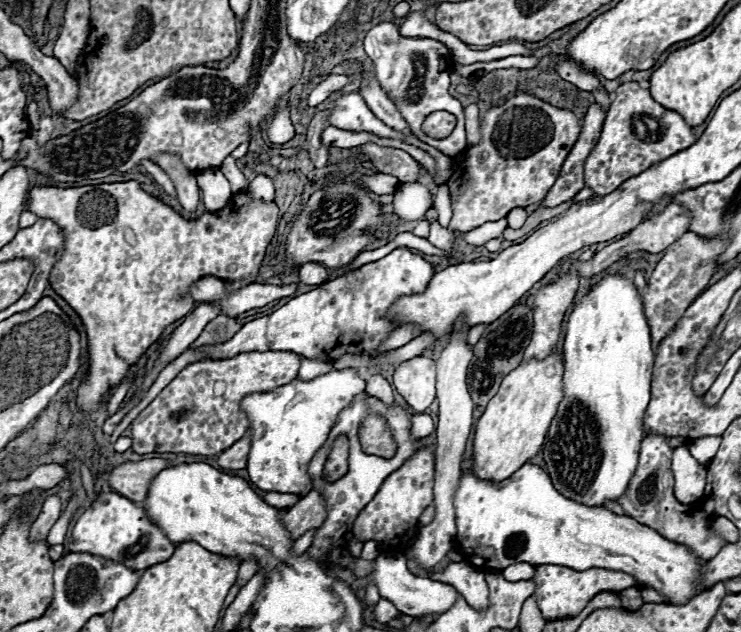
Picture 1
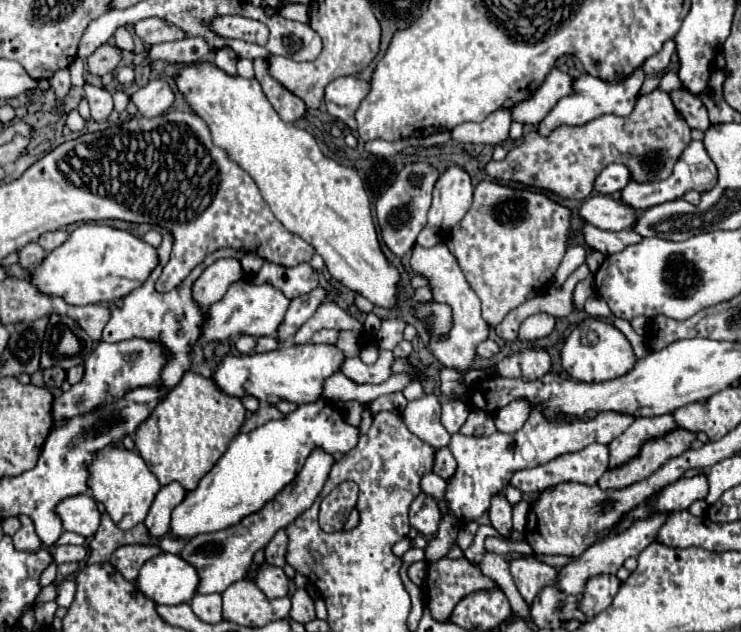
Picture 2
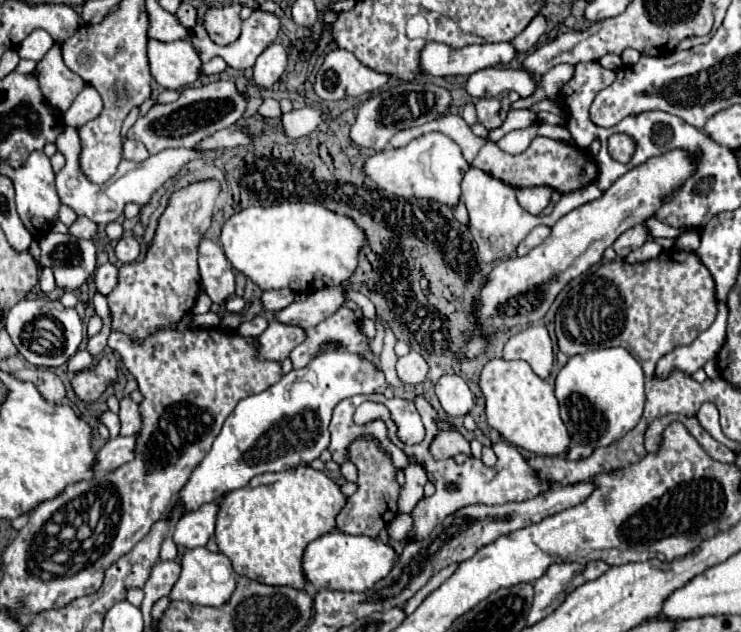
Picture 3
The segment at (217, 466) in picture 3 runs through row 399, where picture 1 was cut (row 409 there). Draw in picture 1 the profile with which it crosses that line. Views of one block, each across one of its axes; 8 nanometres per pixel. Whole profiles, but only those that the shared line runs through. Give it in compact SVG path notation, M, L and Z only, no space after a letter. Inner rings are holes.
M354 368L344 370L330 370L328 374L322 374L310 382L302 382L300 378L292 380L286 386L274 388L272 392L262 394L250 394L242 400L242 410L250 418L250 436L252 436L252 448L248 456L248 474L250 480L266 492L284 492L284 494L296 494L306 496L312 490L312 480L308 474L308 464L314 458L314 454L322 448L322 444L328 440L330 430L334 428L340 412L352 404L352 400L364 392L364 380L354 372Z

